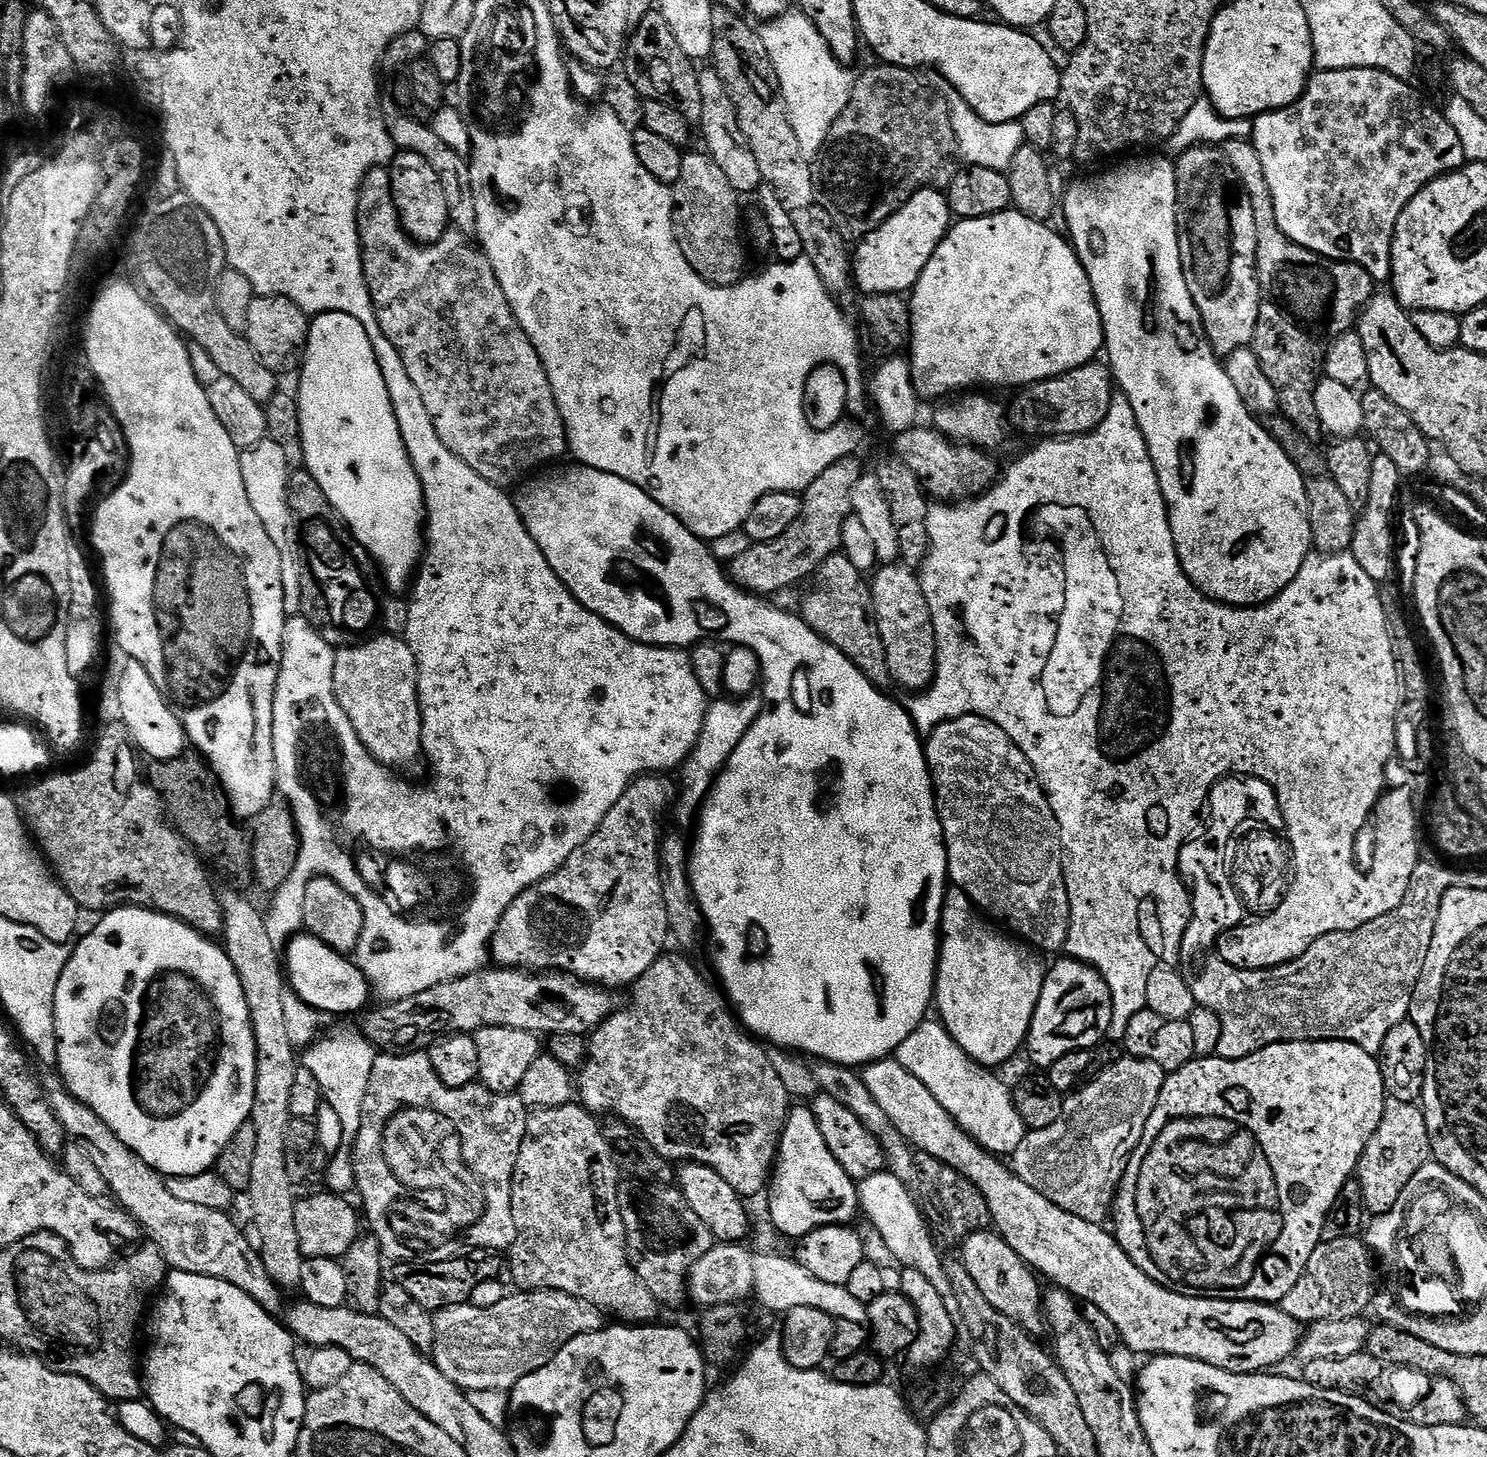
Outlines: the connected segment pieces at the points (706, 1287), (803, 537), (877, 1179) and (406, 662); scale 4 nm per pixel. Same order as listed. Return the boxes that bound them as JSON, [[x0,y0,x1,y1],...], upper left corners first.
[[687,1243,868,1324],[730,458,862,598],[858,1170,962,1322],[334,636,424,770]]

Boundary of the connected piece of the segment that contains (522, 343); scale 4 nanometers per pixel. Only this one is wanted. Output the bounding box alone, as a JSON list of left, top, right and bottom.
[356,167,569,490]

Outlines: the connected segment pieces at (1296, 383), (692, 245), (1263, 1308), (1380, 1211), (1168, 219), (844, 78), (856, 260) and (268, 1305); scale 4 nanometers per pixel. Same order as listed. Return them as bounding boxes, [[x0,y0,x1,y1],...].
[[1222,139,1378,441],[671,151,748,288],[862,1058,1302,1374],[1358,1099,1431,1218],[1062,154,1313,608],[758,10,853,158],[852,188,954,296],[42,1075,281,1313]]

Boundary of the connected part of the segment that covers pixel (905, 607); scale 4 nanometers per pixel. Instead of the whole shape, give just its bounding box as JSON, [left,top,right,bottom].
[870,562,936,694]

